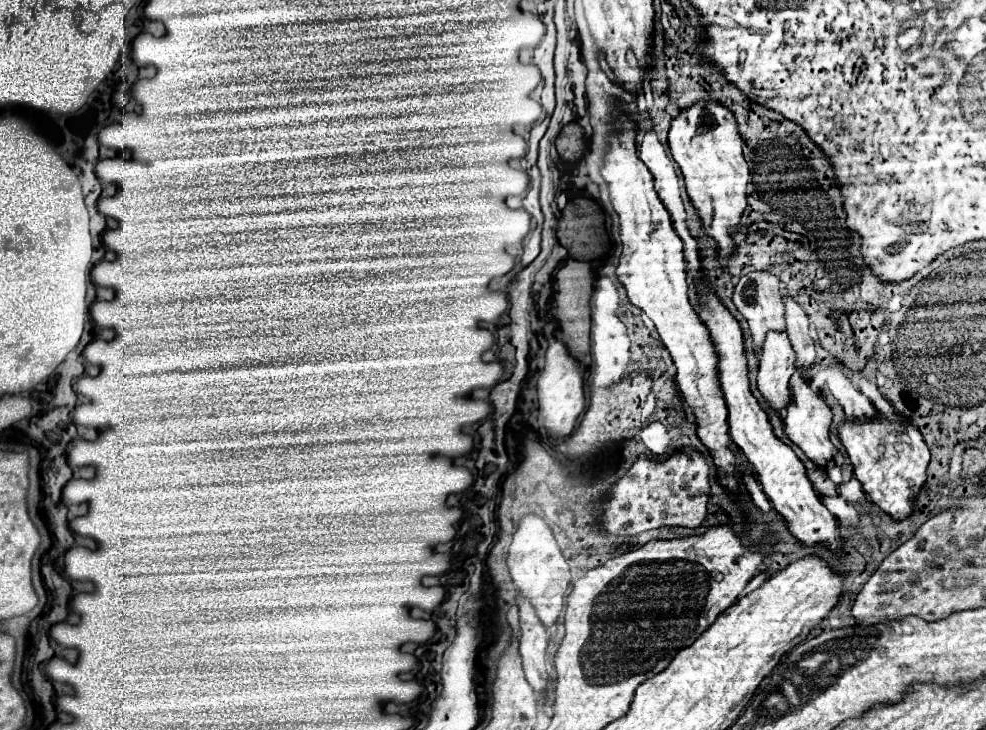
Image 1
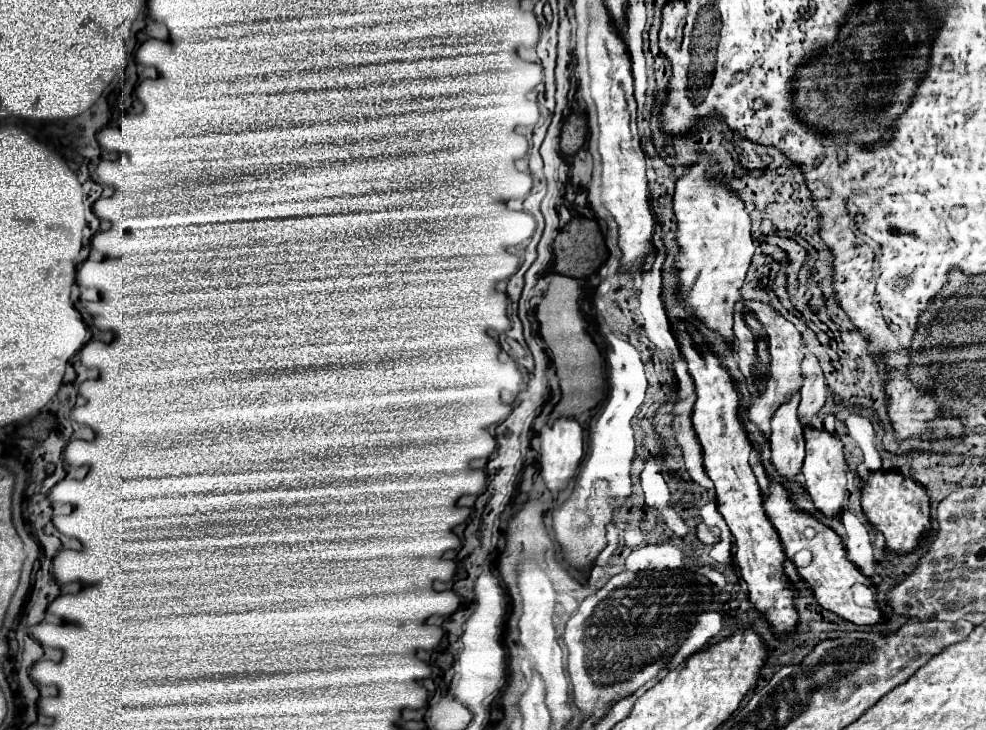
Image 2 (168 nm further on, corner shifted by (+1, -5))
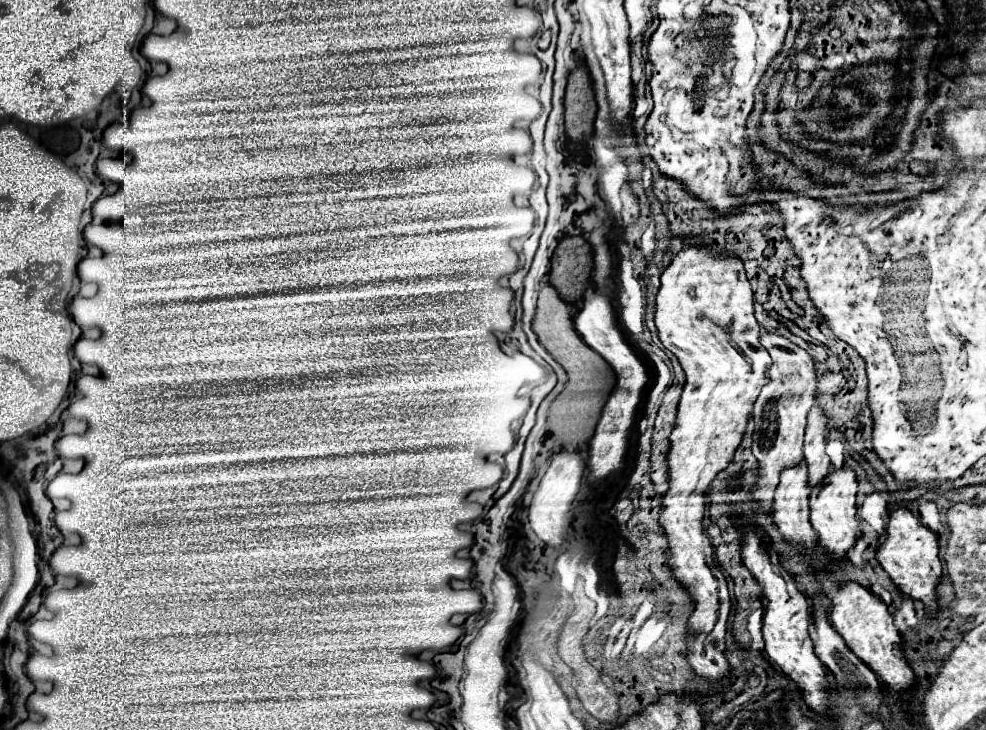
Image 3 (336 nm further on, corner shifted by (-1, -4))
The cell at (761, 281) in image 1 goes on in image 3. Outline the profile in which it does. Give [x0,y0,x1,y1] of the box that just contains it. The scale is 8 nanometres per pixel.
[752,328,816,510]

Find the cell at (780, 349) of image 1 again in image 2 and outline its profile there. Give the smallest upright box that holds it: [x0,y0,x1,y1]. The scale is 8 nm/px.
[772,397,804,483]

